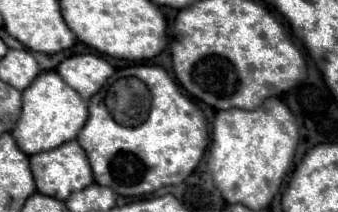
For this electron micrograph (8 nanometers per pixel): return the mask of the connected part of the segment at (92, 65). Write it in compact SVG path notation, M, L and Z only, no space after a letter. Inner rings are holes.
M93 53L73 55L57 67L61 79L69 83L85 101L89 101L103 87L113 71L115 69L103 57Z

